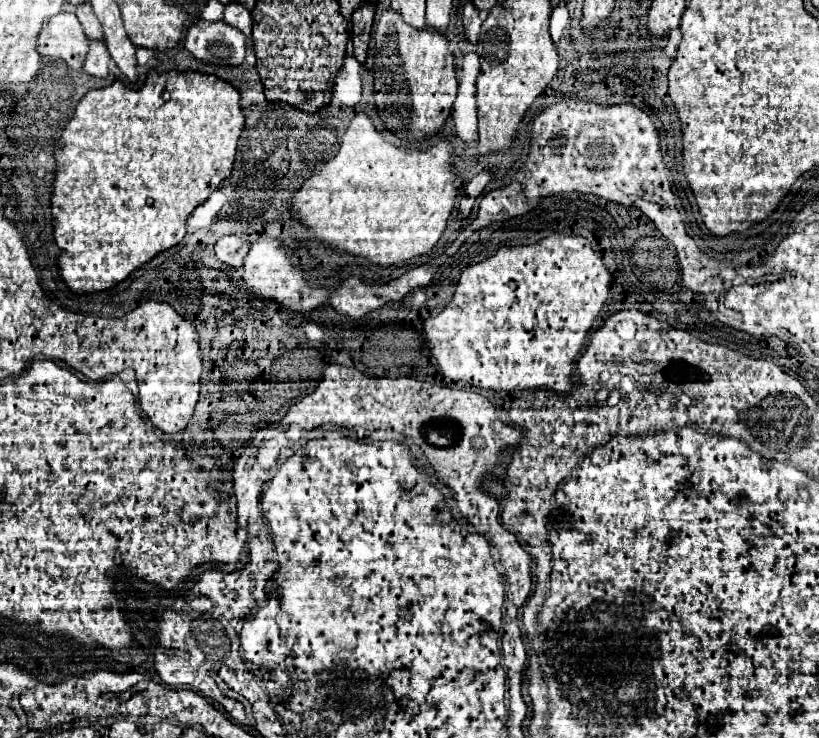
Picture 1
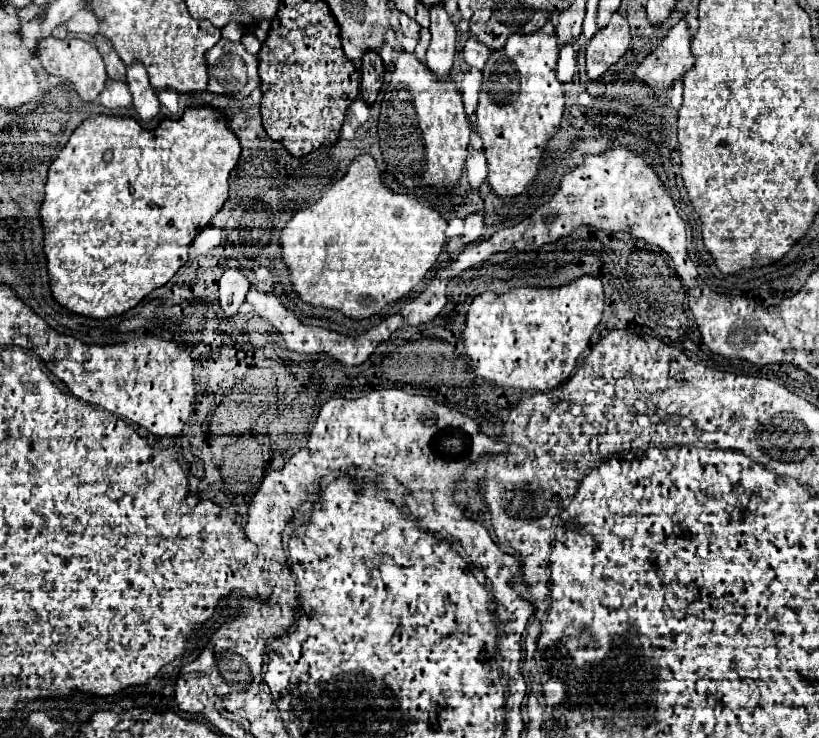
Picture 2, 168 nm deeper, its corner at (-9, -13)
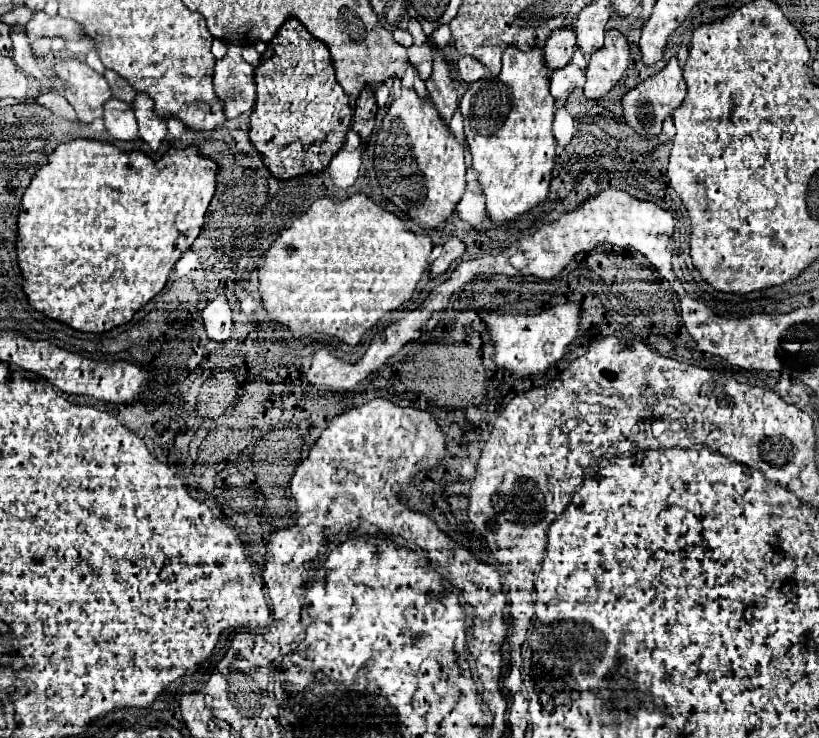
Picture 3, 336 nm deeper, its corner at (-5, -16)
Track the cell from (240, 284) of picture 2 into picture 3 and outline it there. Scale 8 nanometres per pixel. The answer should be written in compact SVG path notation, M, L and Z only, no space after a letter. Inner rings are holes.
M220 294L218 300L214 300L212 304L208 304L200 316L202 316L208 340L226 342L230 338L230 334L232 334L232 310L230 310L230 304L226 302L224 294Z

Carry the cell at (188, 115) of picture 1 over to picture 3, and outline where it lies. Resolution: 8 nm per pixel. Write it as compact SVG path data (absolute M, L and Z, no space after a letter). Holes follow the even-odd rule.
M74 140L74 142L66 142L60 144L48 158L48 162L34 174L30 186L26 188L22 202L20 202L20 214L18 214L18 236L16 236L16 254L18 254L18 266L24 278L24 294L30 302L32 308L36 308L38 312L42 312L46 318L58 320L68 324L74 330L80 332L92 332L92 334L100 334L100 332L108 332L120 324L126 324L132 320L132 316L146 304L150 302L166 284L168 274L172 272L176 260L182 256L182 252L186 252L194 240L198 238L202 224L204 224L204 216L206 216L206 208L214 196L214 188L216 188L216 174L218 174L218 166L208 160L202 158L198 154L196 148L186 148L186 150L176 150L170 148L162 158L158 158L154 164L150 164L150 156L142 154L142 152L120 152L116 146L106 144L106 142L96 142L96 140Z

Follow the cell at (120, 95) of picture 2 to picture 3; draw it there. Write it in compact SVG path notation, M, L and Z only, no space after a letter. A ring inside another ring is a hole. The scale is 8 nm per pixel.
M112 98L104 106L106 106L104 126L114 136L114 140L120 140L120 142L138 140L138 126L136 126L136 118L130 104L122 104L122 100Z

